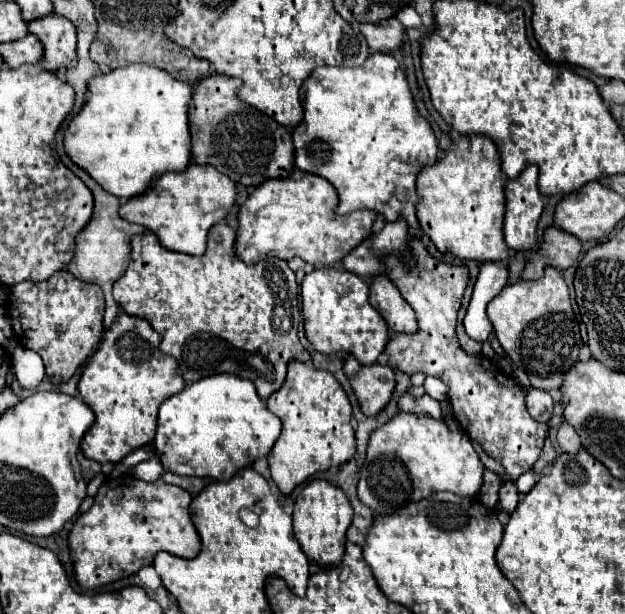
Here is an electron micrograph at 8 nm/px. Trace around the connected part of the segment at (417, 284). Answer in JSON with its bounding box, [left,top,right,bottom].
[384,237,548,481]

